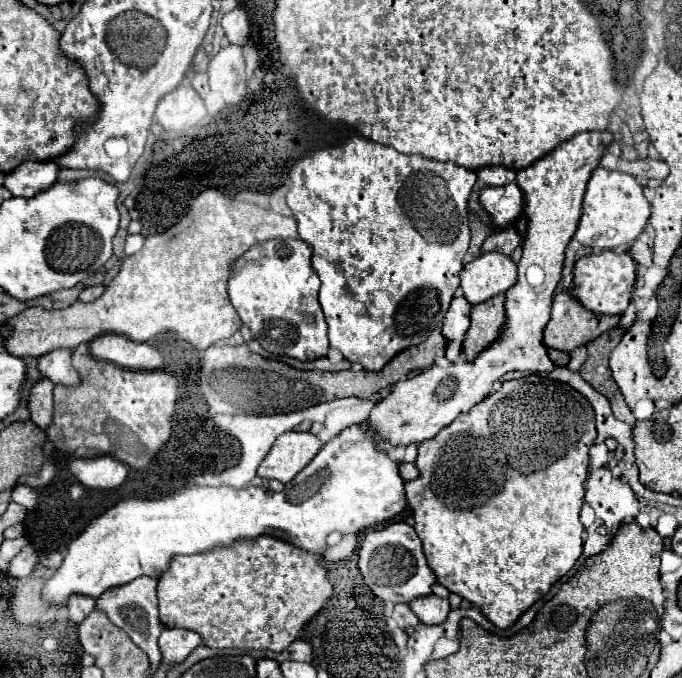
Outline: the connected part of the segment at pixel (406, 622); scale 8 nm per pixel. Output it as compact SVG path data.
M398 603L398 605L394 605L392 619L394 619L402 629L406 629L406 627L416 627L416 625L420 623L418 617L416 617L416 613L414 613L406 603Z

